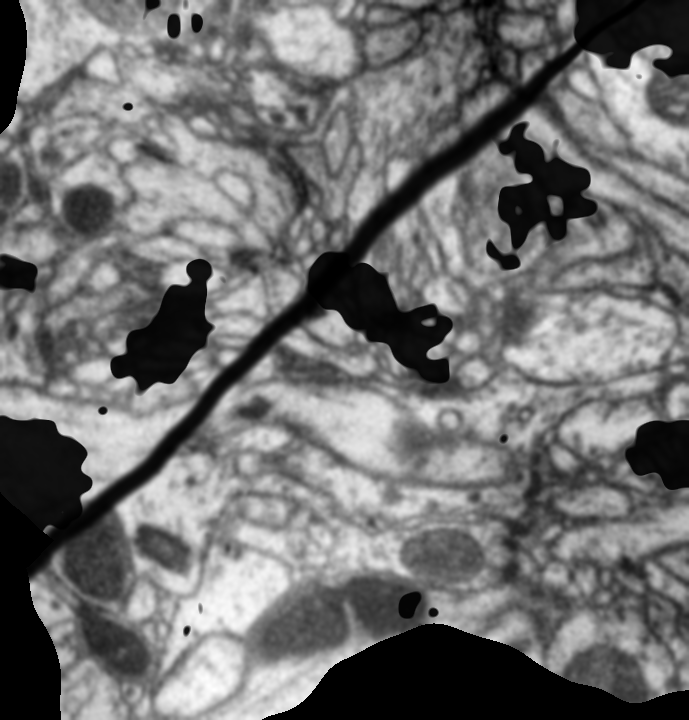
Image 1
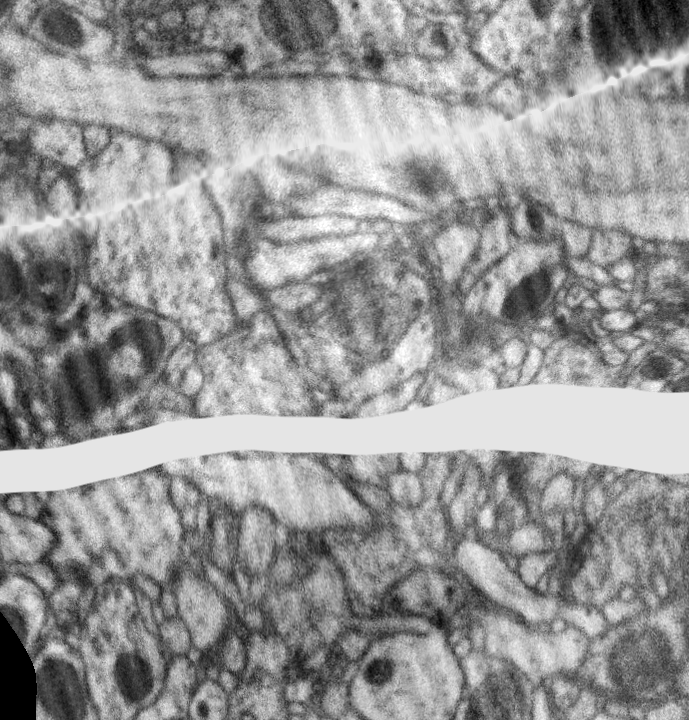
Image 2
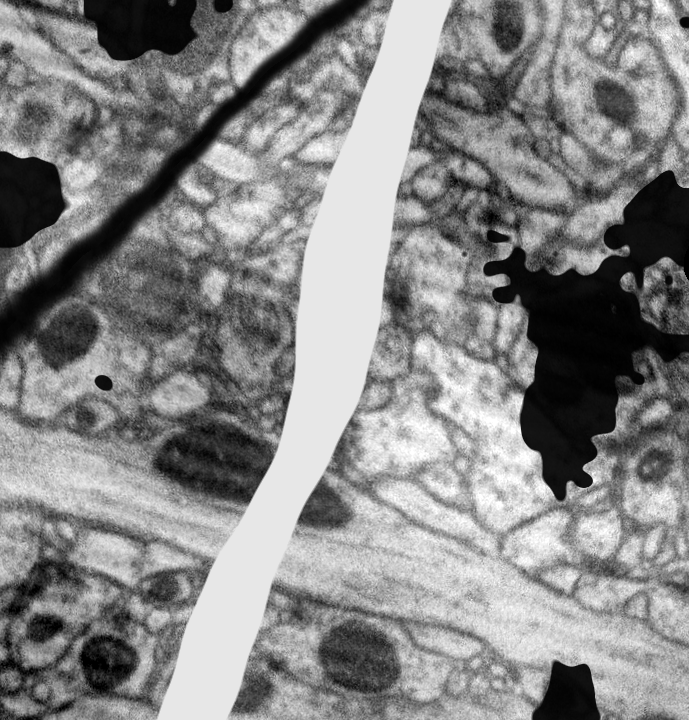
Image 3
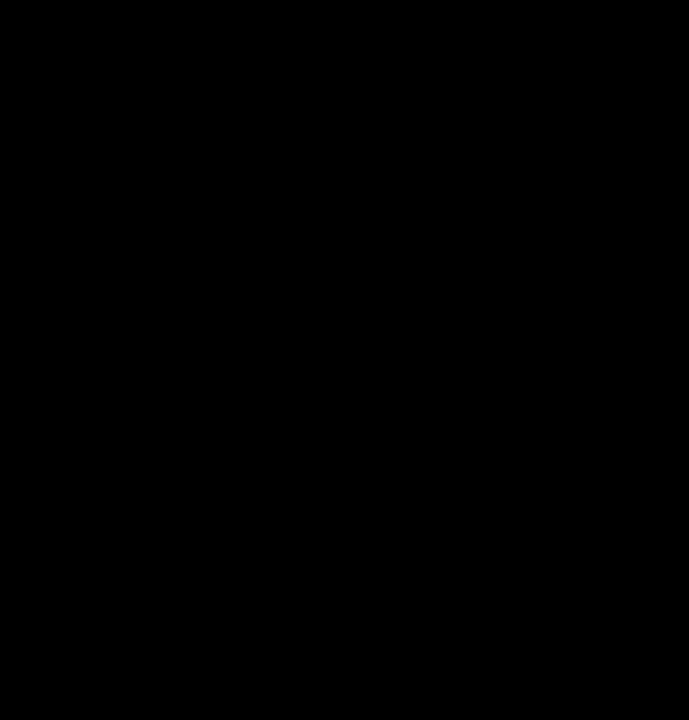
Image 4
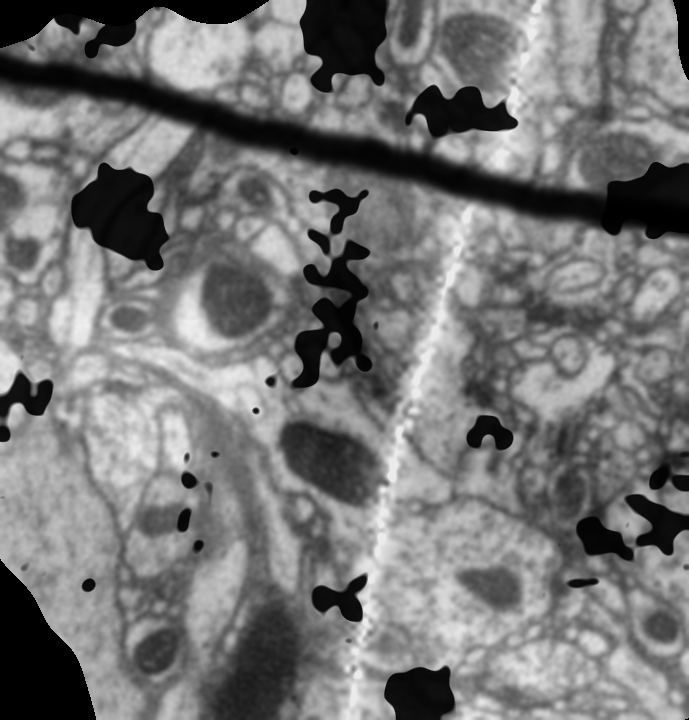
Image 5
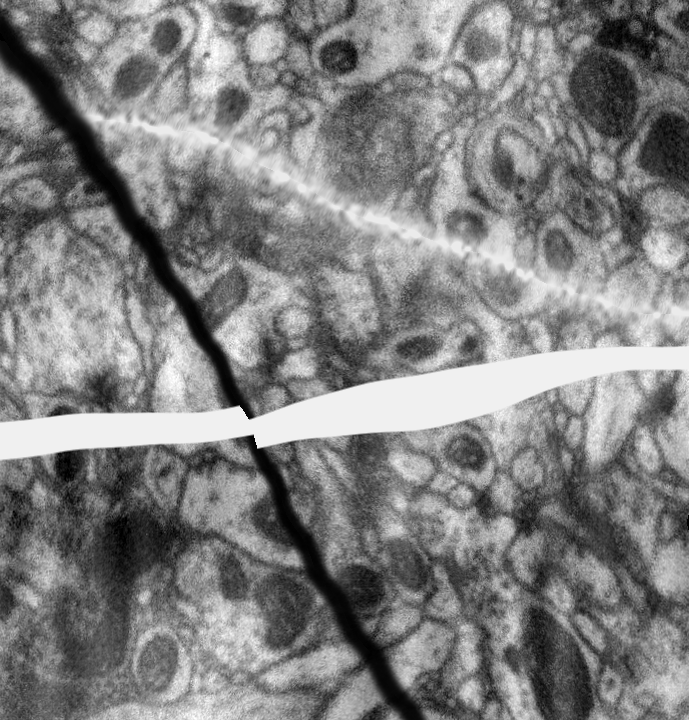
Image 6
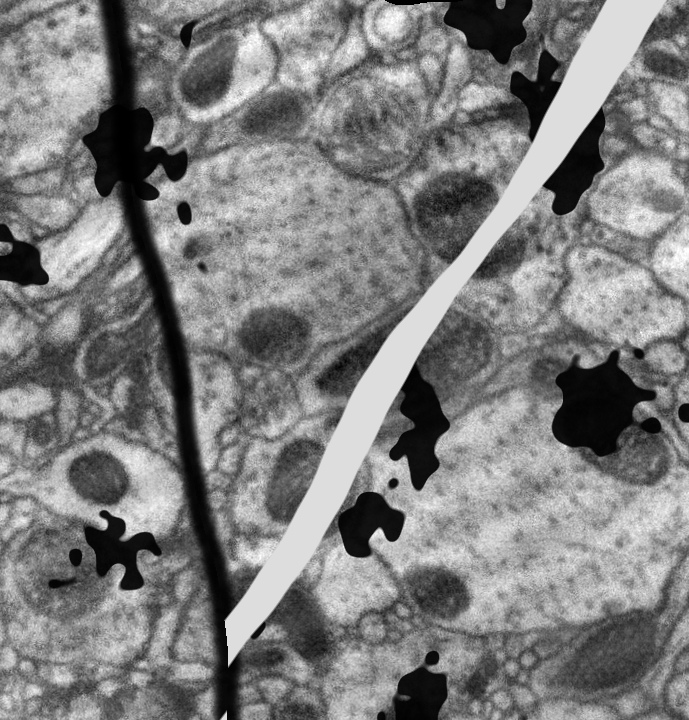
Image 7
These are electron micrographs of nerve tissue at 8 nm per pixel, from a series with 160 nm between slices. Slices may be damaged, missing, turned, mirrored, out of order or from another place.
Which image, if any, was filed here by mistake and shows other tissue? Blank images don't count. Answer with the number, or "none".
7

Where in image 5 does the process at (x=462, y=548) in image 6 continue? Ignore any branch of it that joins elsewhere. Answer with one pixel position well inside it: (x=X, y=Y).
(x=19, y=222)

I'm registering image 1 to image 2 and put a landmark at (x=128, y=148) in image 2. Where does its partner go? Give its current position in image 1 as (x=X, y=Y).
(x=607, y=436)

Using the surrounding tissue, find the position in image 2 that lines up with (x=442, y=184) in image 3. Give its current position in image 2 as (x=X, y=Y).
(x=241, y=535)

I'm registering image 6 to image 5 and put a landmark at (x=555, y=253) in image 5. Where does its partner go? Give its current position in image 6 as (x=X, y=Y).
(x=324, y=157)

